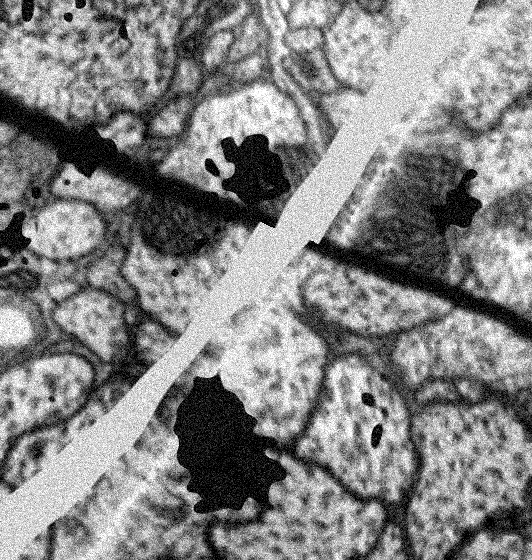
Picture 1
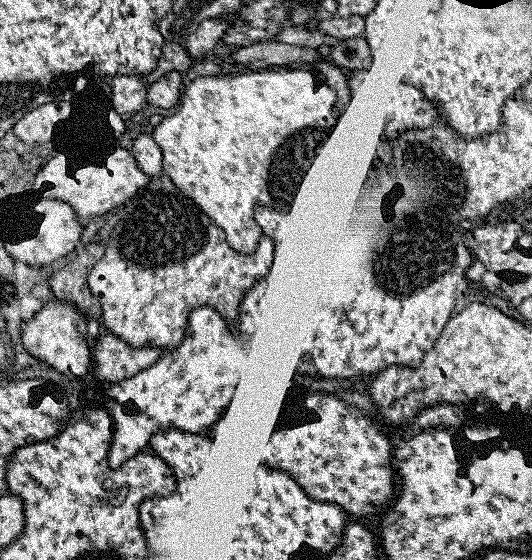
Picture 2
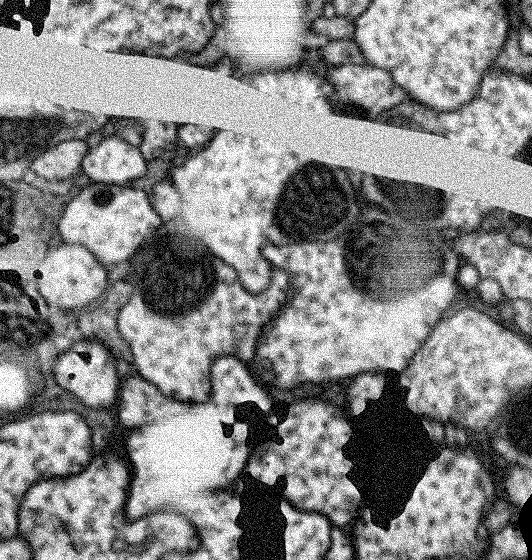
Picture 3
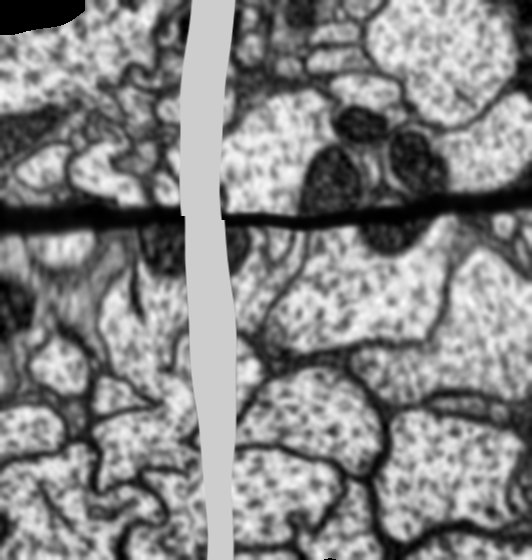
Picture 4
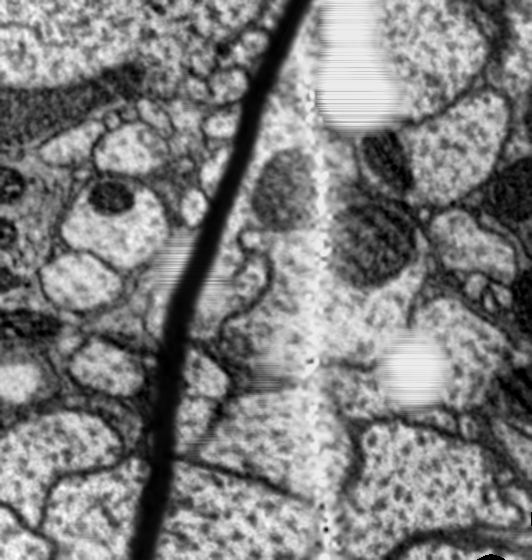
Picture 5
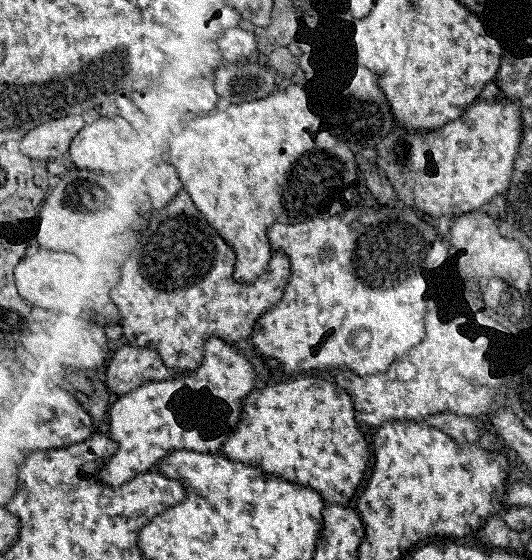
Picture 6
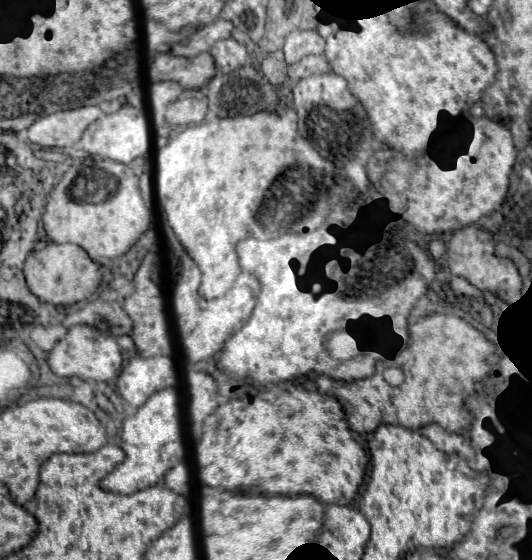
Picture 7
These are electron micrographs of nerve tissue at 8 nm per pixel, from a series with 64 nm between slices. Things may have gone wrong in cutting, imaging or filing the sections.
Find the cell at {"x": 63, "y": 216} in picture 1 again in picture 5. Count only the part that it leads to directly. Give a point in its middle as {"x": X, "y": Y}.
{"x": 79, "y": 282}

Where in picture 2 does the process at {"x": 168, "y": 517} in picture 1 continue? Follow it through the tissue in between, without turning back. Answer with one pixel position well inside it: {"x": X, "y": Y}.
{"x": 77, "y": 549}

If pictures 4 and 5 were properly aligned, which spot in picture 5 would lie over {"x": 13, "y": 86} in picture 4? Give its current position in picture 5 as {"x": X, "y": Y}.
{"x": 56, "y": 61}

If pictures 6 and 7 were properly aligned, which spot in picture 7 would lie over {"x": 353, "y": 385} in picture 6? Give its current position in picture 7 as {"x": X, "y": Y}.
{"x": 340, "y": 388}

